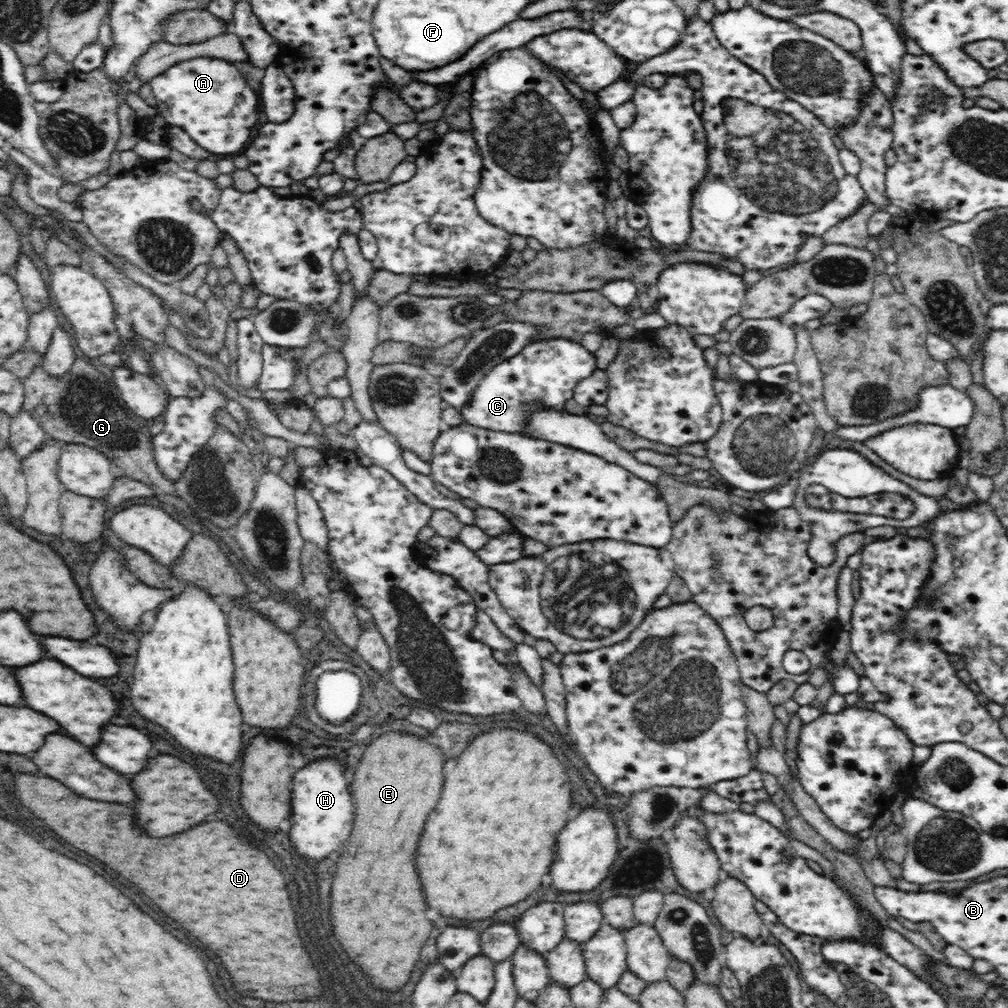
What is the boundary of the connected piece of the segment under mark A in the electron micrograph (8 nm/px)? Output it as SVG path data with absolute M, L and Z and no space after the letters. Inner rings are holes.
M204 56L192 60L184 60L184 62L174 64L174 66L168 68L166 72L155 76L152 80L150 80L150 85L158 102L158 114L166 120L168 126L182 128L186 133L188 133L192 140L194 140L194 143L198 144L202 149L204 149L204 152L212 152L212 154L236 154L236 152L244 150L244 146L250 142L252 134L254 134L256 130L259 130L258 118L260 118L260 100L258 100L258 94L256 94L256 90L252 92L252 85L248 84L248 81L244 79L244 75L240 71L240 67L234 63L220 60L218 58Z

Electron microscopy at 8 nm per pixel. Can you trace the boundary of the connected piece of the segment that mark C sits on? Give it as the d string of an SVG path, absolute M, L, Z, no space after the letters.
M564 338L528 343L519 353L516 353L516 356L490 368L490 372L482 378L481 384L474 390L470 402L460 408L463 422L492 431L523 434L524 420L528 420L528 411L524 411L524 408L528 408L528 404L531 404L531 408L536 408L536 404L543 404L543 408L564 410L564 403L569 398L573 398L574 388L580 380L588 378L596 370L596 356L580 343Z

